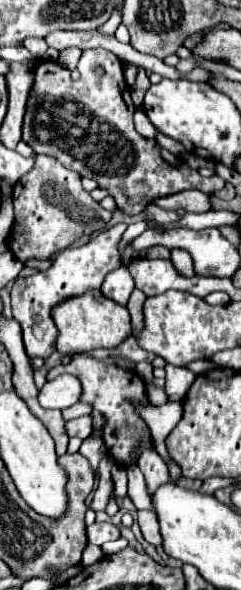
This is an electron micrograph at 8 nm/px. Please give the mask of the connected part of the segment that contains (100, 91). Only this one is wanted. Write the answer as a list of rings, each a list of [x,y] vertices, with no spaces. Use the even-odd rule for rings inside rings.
[[[87,49],[83,51],[81,63],[79,63],[79,75],[71,77],[69,69],[63,69],[57,63],[39,63],[35,69],[35,85],[27,103],[27,113],[23,121],[23,141],[27,141],[35,153],[47,153],[59,159],[65,167],[77,171],[81,177],[91,177],[99,183],[99,187],[107,189],[109,195],[115,199],[117,209],[127,215],[139,215],[145,211],[147,205],[151,205],[159,197],[167,197],[179,191],[187,189],[199,189],[209,195],[223,189],[225,181],[217,175],[213,177],[201,177],[195,169],[181,169],[183,159],[171,155],[165,151],[159,143],[153,139],[141,137],[133,127],[133,101],[129,87],[121,75],[123,67],[117,55],[105,49]],[[103,67],[103,73],[99,75],[95,69]]]

